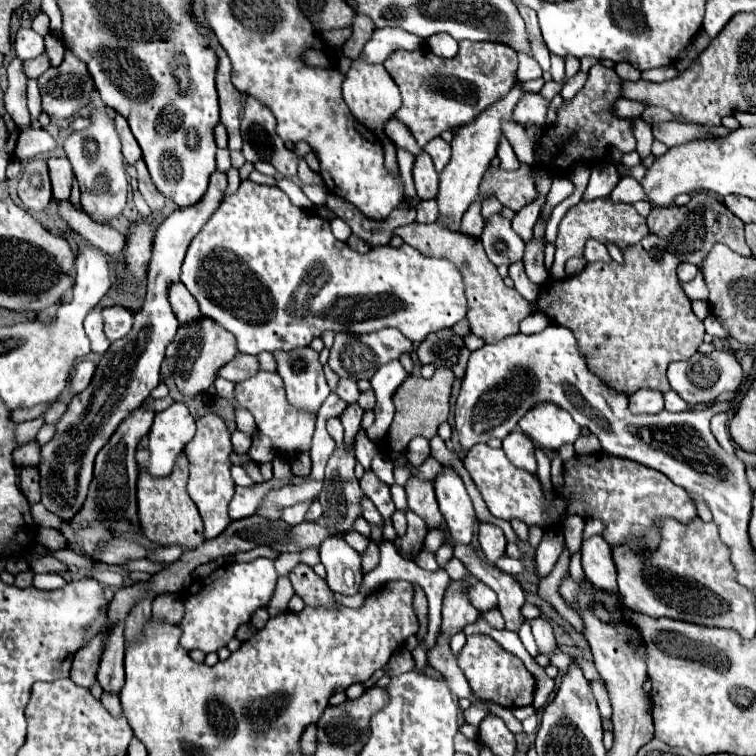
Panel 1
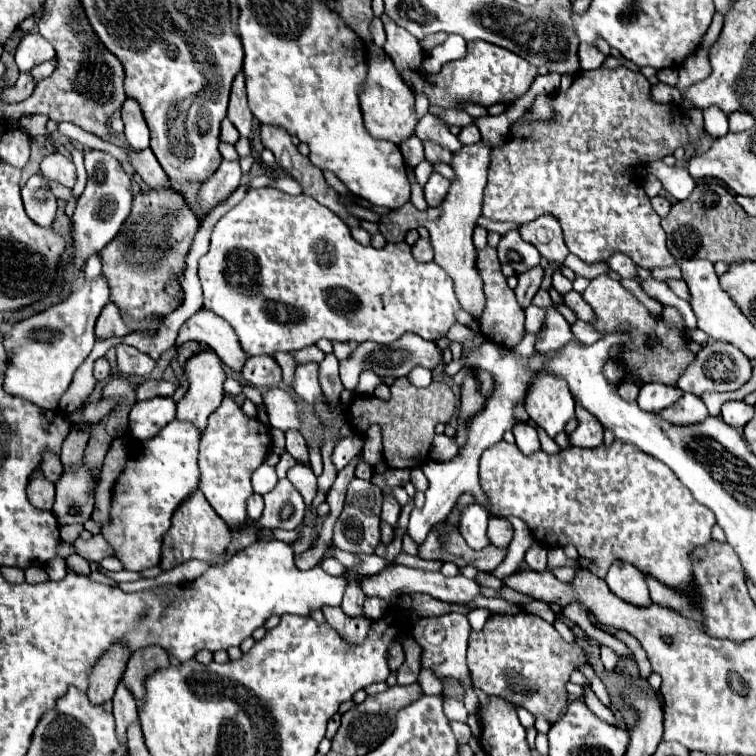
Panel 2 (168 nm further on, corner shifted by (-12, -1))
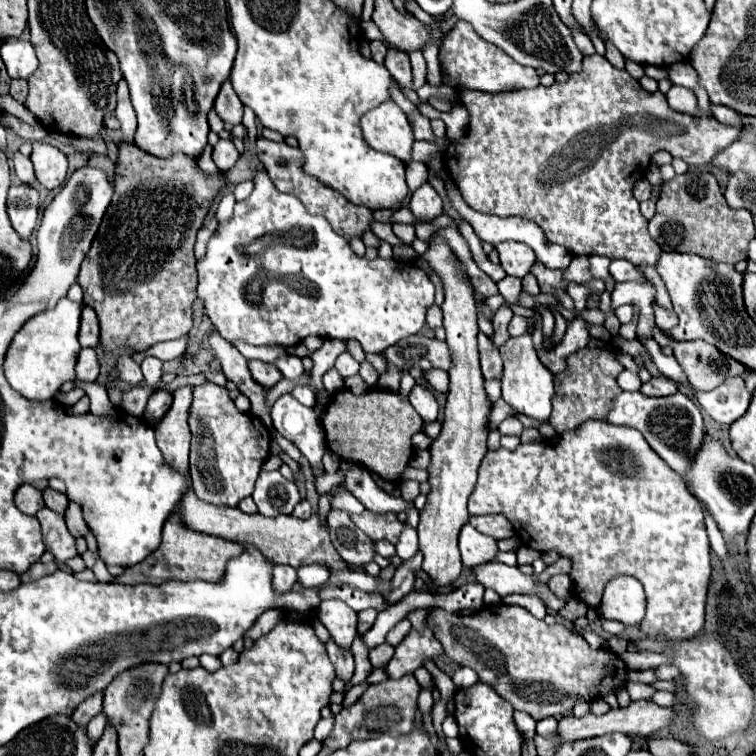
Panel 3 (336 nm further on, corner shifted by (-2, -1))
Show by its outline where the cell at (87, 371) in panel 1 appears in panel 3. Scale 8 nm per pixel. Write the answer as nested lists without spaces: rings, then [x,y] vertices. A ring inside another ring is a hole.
[[[82,348],[78,362],[76,362],[76,374],[78,380],[90,380],[94,382],[98,376],[98,360],[94,348]]]

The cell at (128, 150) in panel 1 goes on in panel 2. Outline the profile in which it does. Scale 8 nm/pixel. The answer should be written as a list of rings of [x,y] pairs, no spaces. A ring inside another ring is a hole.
[[[130,98],[122,104],[122,120],[124,120],[124,136],[132,150],[146,150],[150,146],[150,130],[144,122],[142,110]]]

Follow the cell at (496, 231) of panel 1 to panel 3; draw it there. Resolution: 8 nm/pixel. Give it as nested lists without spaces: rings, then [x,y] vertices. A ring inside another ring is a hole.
[[[502,242],[496,246],[496,250],[500,254],[500,264],[508,276],[524,278],[536,262],[534,250],[522,242]]]

